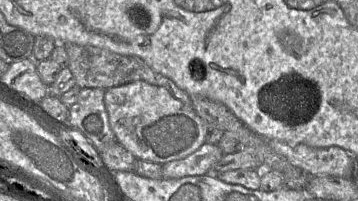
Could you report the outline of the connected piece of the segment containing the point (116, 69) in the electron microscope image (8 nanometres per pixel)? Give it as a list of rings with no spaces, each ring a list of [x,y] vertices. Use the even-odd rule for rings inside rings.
[[[74,43],[65,44],[65,49],[69,57],[68,67],[75,78],[76,85],[80,88],[102,88],[107,90],[133,81],[145,81],[166,88],[176,99],[187,106],[192,106],[190,95],[187,92],[179,88],[171,79],[155,72],[139,57],[117,54],[98,46]]]

